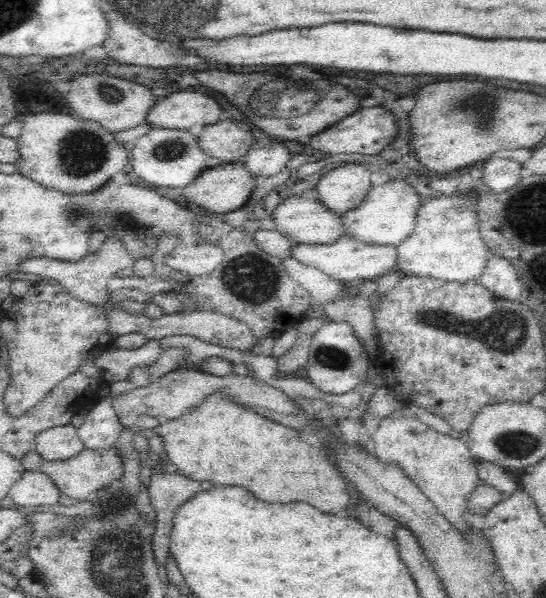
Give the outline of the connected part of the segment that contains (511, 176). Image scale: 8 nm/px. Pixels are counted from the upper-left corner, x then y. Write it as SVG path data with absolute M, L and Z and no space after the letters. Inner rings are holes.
M490 157L482 169L482 173L484 173L482 182L490 190L502 193L502 191L518 185L520 171L522 171L522 164L518 161L509 158Z

